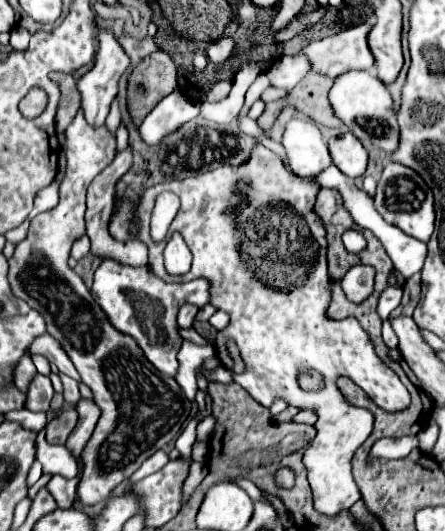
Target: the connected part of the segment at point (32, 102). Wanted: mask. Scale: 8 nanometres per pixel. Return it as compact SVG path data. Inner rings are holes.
M42 89L31 90L19 103L20 112L29 119L34 119L46 108L47 94Z

